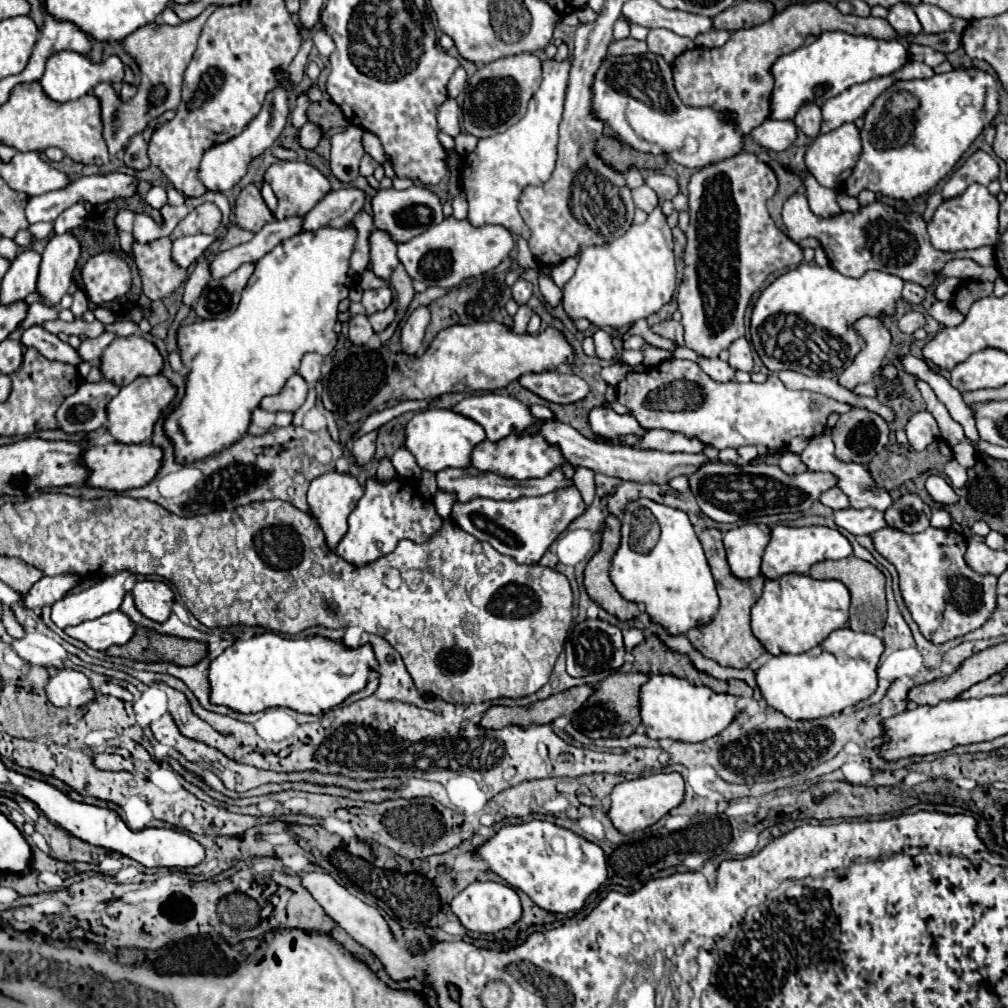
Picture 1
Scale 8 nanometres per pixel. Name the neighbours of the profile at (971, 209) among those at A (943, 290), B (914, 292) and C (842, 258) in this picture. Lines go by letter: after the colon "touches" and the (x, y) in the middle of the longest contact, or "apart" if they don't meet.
A: apart
B: apart
C: touches (949, 251)

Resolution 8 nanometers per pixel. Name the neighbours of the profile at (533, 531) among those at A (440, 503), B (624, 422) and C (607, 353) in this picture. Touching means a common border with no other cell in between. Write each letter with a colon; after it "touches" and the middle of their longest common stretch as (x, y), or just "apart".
A: touches (451, 509)
B: apart
C: apart

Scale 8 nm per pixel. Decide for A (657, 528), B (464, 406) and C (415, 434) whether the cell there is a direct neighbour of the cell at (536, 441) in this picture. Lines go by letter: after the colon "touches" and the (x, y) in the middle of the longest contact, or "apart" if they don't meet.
A: apart
B: touches (510, 432)
C: touches (472, 450)

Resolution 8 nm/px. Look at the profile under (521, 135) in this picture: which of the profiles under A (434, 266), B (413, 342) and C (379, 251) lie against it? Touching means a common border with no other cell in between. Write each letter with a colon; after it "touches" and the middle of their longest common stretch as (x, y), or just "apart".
A: touches (492, 224)
B: apart
C: apart

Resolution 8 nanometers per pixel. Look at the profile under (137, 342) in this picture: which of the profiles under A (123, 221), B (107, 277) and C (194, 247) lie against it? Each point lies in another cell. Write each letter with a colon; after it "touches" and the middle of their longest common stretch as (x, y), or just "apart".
A: apart
B: apart
C: apart

